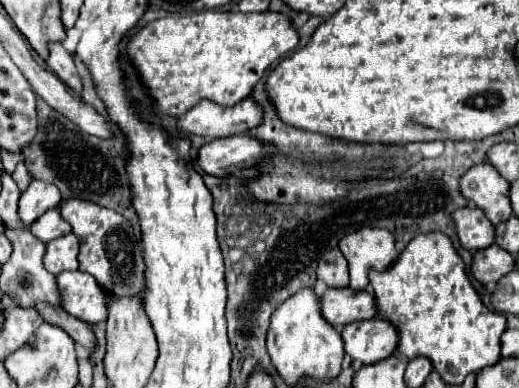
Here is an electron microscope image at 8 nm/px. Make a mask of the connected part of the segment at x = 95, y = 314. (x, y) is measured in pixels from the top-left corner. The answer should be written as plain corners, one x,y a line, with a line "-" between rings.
65,271
57,275
61,309
69,315
93,325
107,319
107,295
97,281
81,271

